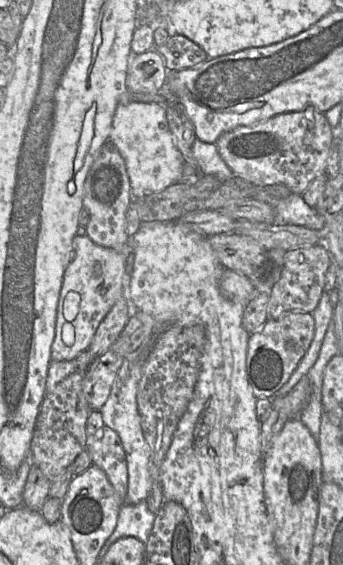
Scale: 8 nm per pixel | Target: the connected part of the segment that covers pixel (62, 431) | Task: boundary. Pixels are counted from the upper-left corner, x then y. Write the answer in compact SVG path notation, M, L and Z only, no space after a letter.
M82 372L70 374L59 382L52 391L46 393L35 423L31 441L31 454L32 465L38 467L51 482L66 471L73 464L76 457L87 449L88 434L86 423L90 412L91 409L83 393Z

